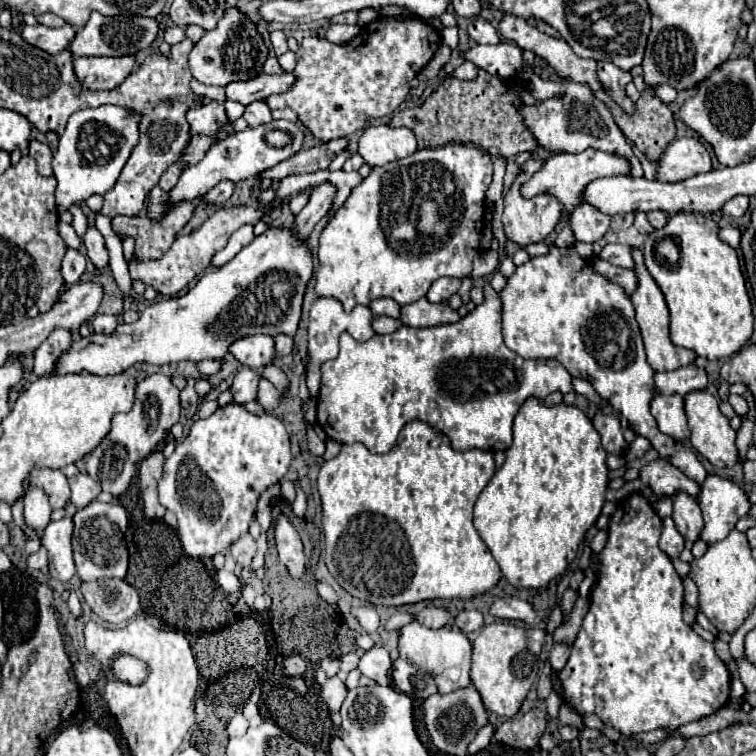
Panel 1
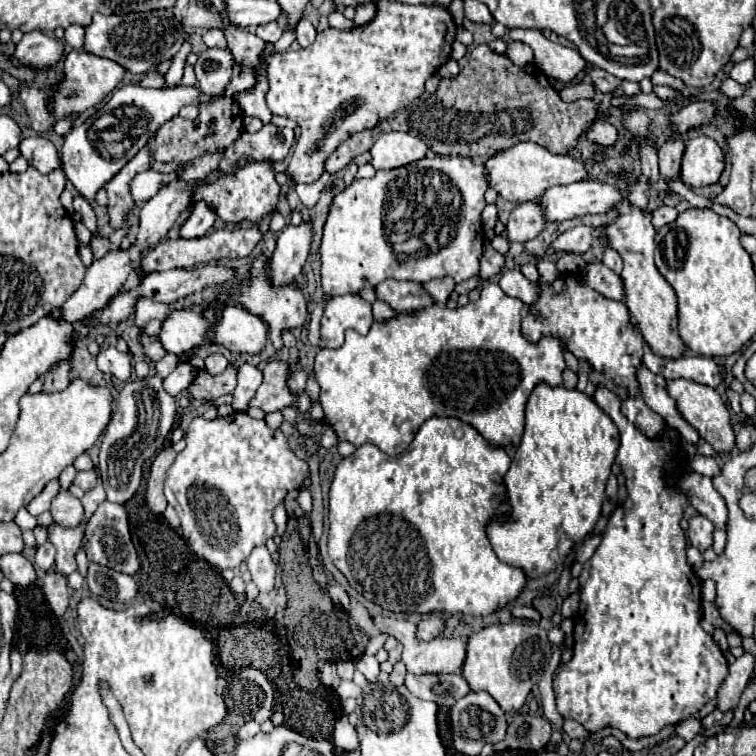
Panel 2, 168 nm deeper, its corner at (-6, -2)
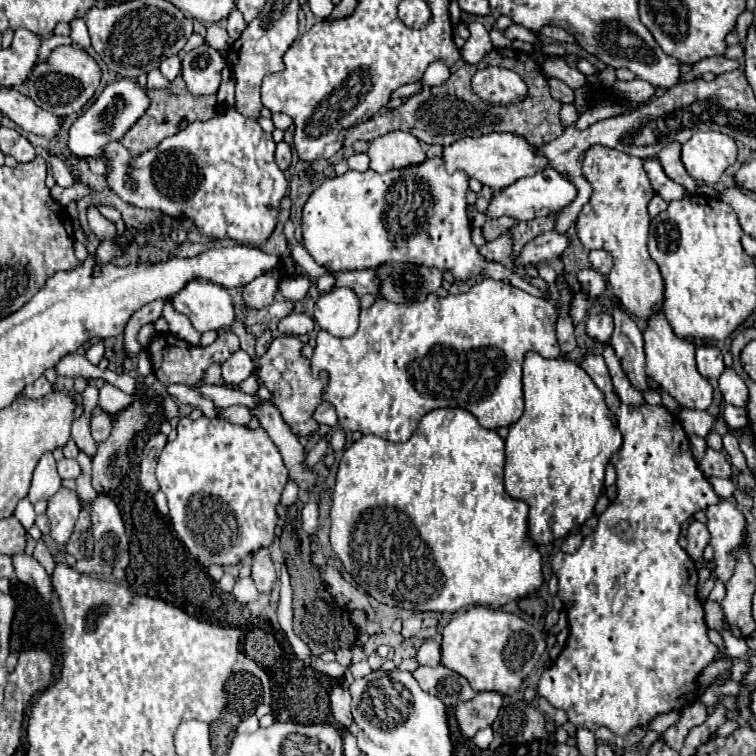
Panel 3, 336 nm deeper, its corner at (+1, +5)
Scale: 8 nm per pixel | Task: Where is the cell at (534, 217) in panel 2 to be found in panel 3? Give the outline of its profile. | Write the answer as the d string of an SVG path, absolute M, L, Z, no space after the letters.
M511 216L489 218L489 220L485 222L485 226L483 226L483 236L485 236L485 240L495 240L495 238L507 234L509 230L513 230L517 224L519 224L519 222L517 222L515 218L511 218Z

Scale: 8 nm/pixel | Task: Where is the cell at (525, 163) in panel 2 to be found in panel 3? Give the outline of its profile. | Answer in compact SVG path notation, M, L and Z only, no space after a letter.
M485 134L479 138L465 138L457 144L451 144L443 152L443 160L447 166L447 172L463 170L467 176L479 180L483 186L489 186L493 190L503 190L511 186L513 182L533 176L537 172L543 172L549 168L547 156L539 154L533 144L529 144L523 136L517 134Z

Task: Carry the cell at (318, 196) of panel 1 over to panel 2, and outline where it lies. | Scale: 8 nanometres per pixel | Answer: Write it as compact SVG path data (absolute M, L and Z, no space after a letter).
M302 223L300 227L290 225L280 233L270 263L270 279L274 287L288 285L302 273L304 261L310 251L310 239L310 223Z

